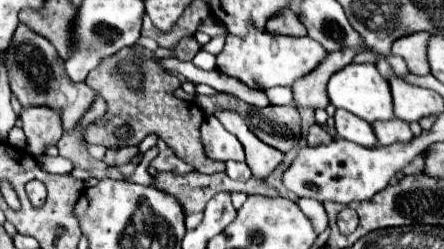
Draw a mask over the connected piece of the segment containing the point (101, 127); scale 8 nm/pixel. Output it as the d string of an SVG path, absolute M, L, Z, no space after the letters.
M125 49L107 57L95 71L89 73L87 85L107 101L109 109L101 121L97 121L85 131L85 141L103 147L127 147L139 145L141 139L145 139L149 133L155 133L175 151L179 159L189 163L193 169L201 173L225 171L225 163L217 163L203 153L199 125L205 113L195 103L187 103L183 99L173 97L173 89L179 85L179 79L161 69L155 61L143 61L143 85L139 89L133 89L129 81L119 73L119 69L115 69L115 65L123 61L123 57L127 57Z

